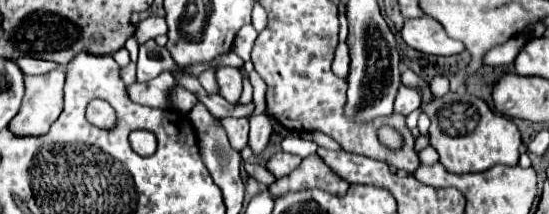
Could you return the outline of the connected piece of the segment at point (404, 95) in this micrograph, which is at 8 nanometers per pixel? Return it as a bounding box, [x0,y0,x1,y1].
[395,85,421,117]

